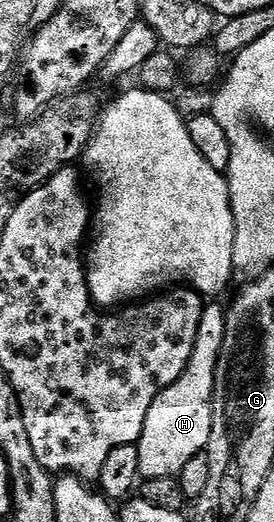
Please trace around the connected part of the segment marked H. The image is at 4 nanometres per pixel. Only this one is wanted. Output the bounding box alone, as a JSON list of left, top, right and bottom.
[139,310,227,479]

